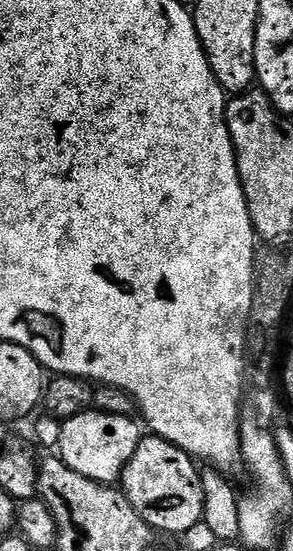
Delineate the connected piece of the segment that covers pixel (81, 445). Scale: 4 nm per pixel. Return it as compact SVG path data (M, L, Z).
M88 411L78 413L66 418L61 427L61 439L57 446L58 456L77 475L85 475L85 479L100 481L102 485L111 485L122 478L129 459L133 459L133 451L137 451L140 441L145 433L140 422L135 417L125 415L113 415L112 413L101 413Z

